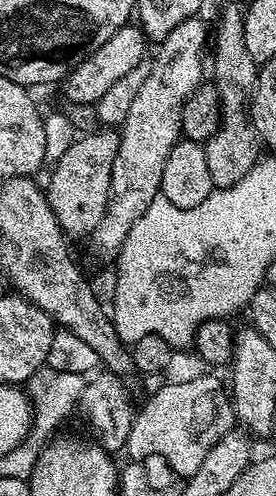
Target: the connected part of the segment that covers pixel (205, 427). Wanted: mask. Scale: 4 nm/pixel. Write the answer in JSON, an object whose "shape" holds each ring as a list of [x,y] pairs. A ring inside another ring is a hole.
{"shape":[[[215,377],[172,380],[144,401],[129,427],[125,453],[131,457],[160,457],[181,479],[194,475],[210,448],[237,425],[228,386]]]}

